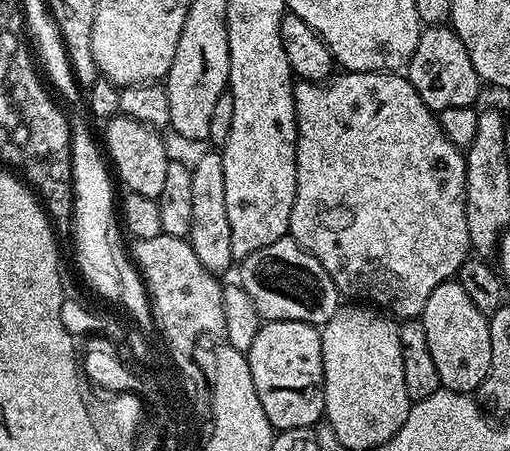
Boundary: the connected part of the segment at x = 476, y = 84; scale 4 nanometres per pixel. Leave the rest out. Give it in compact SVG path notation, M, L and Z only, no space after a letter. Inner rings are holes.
M450 24L427 25L417 39L417 47L405 66L405 76L421 95L421 99L436 114L449 107L474 106L479 97L481 82L473 71L473 59L465 51L465 43L455 34Z

